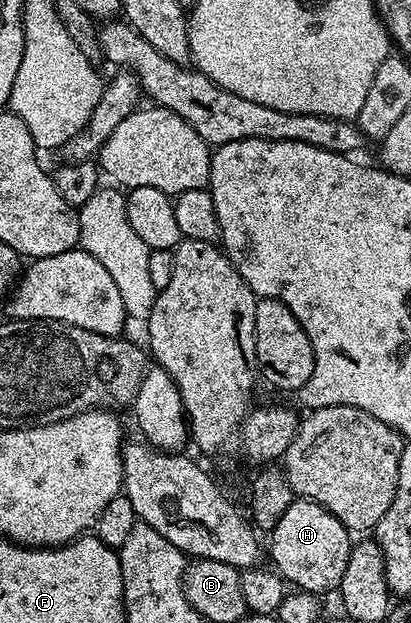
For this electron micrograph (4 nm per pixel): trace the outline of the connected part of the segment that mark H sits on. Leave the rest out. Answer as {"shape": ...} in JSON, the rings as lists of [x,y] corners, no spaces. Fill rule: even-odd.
{"shape":[[[296,499],[288,507],[288,511],[284,511],[280,523],[269,530],[268,537],[268,557],[274,560],[273,568],[295,590],[319,595],[333,594],[337,590],[340,579],[344,579],[344,567],[348,567],[352,534],[323,505],[315,501]]]}

